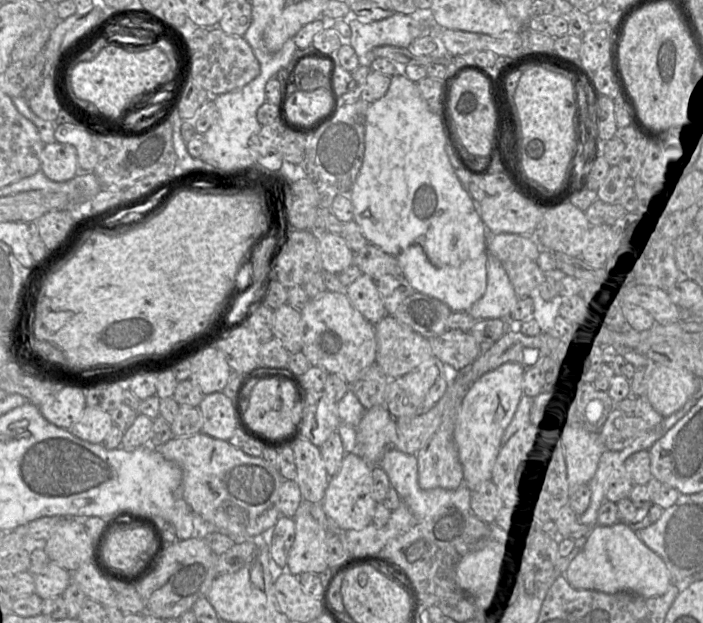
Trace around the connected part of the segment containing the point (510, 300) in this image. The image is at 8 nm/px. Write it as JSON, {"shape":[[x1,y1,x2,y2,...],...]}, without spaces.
{"shape":[[488,253,487,288,484,295,467,311,475,321,484,319,504,319,510,314,519,298,501,262]]}

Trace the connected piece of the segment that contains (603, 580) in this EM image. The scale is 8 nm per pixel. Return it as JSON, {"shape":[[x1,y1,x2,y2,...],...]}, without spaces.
{"shape":[[621,521,611,526,593,526,585,545,569,563,566,573,562,575,577,589,609,594,628,592,642,597,661,596,673,584,662,558,646,546,635,531]]}

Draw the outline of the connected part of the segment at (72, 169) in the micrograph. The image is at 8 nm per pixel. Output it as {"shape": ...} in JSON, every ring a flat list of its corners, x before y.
{"shape":[[48,143,41,152,41,169,54,182,65,182,79,172,76,149,69,144]]}

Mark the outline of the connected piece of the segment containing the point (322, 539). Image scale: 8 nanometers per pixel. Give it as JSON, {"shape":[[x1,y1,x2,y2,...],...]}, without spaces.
{"shape":[[304,502,294,516,296,532,293,545,289,551,286,570,296,576,304,573,322,574,328,569,327,535,328,531,309,513,308,504]]}

